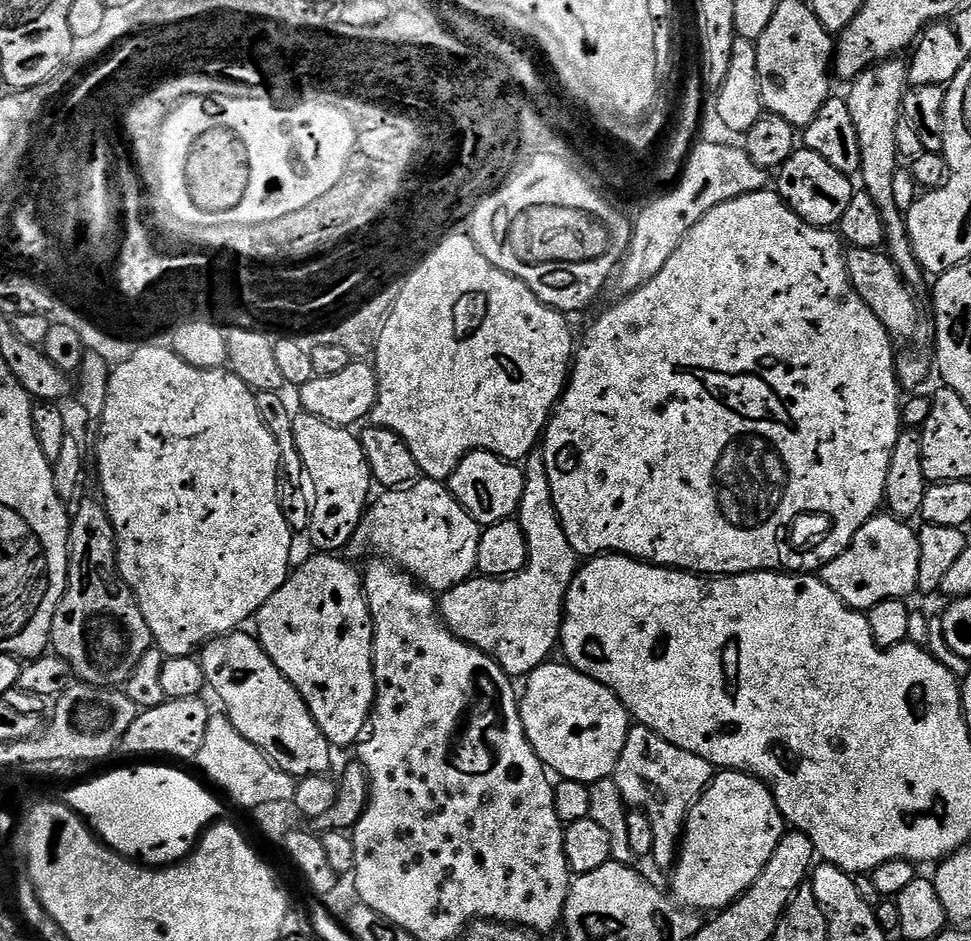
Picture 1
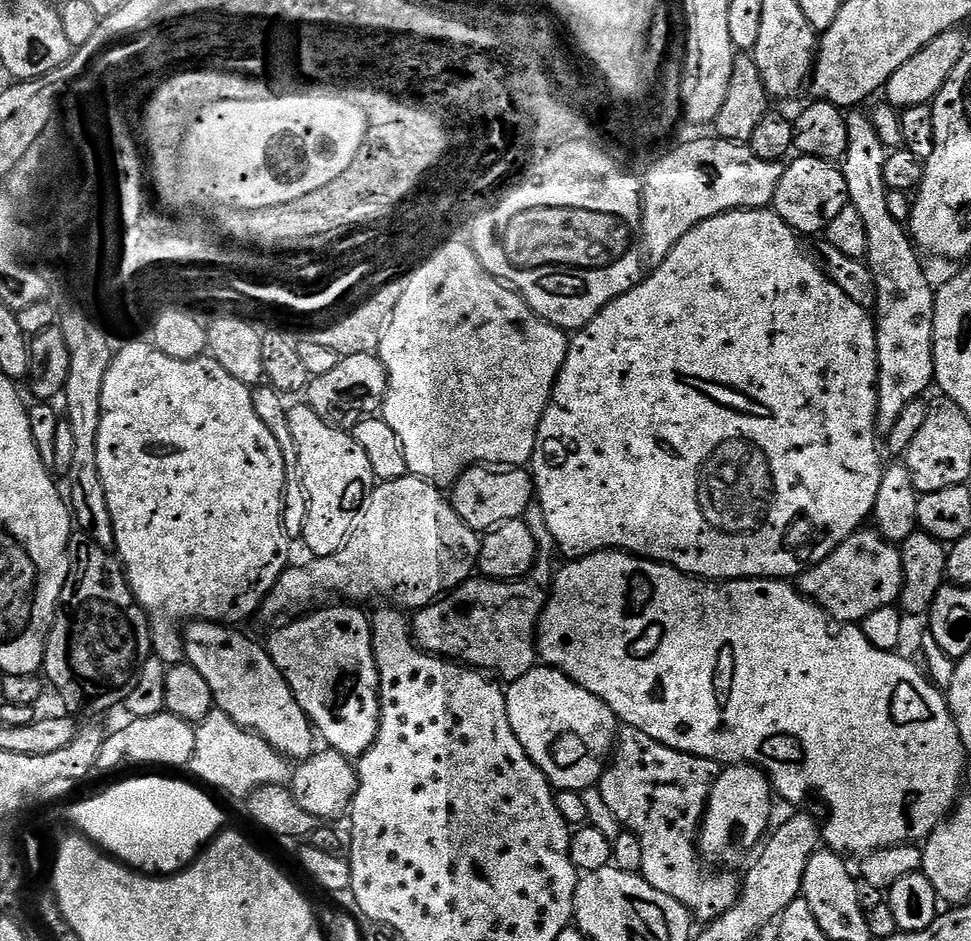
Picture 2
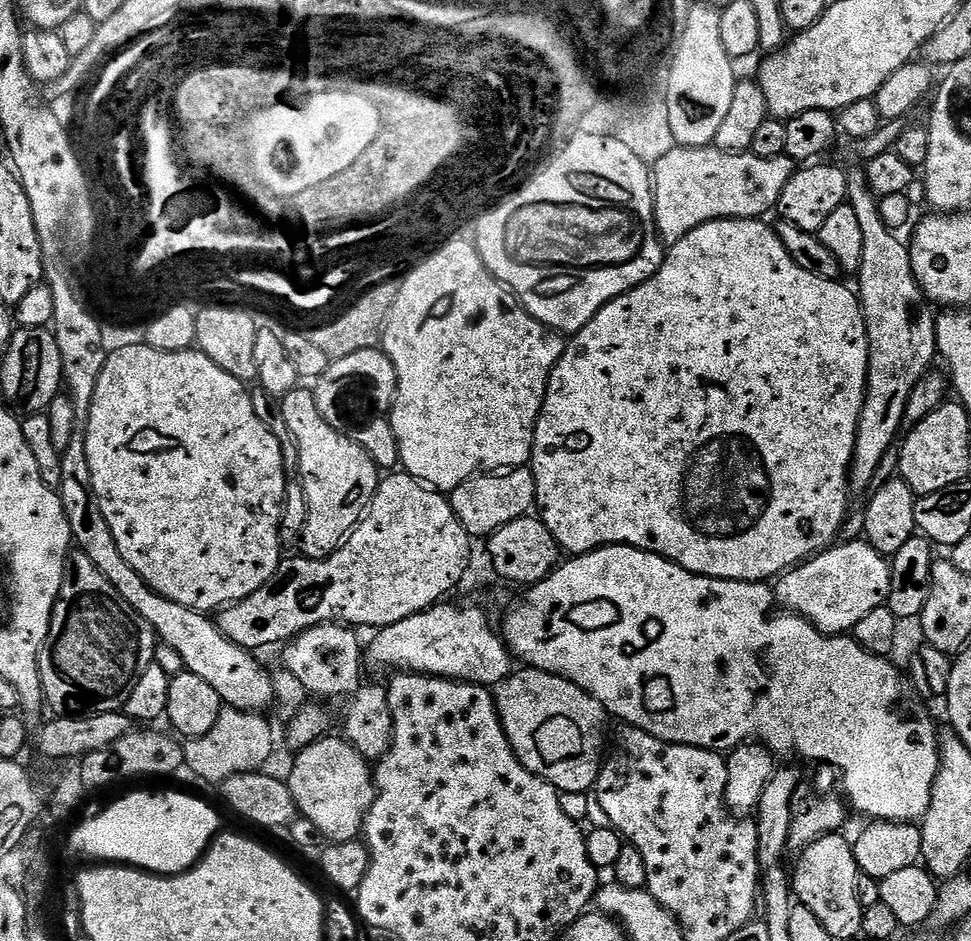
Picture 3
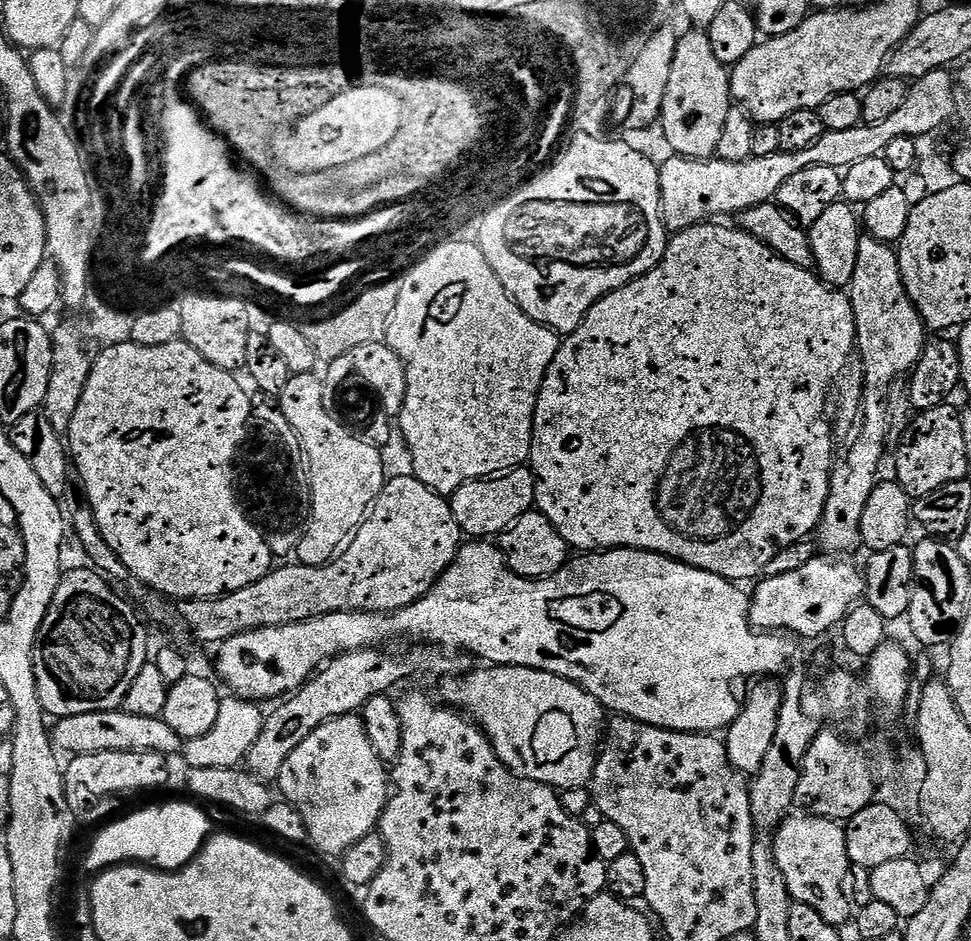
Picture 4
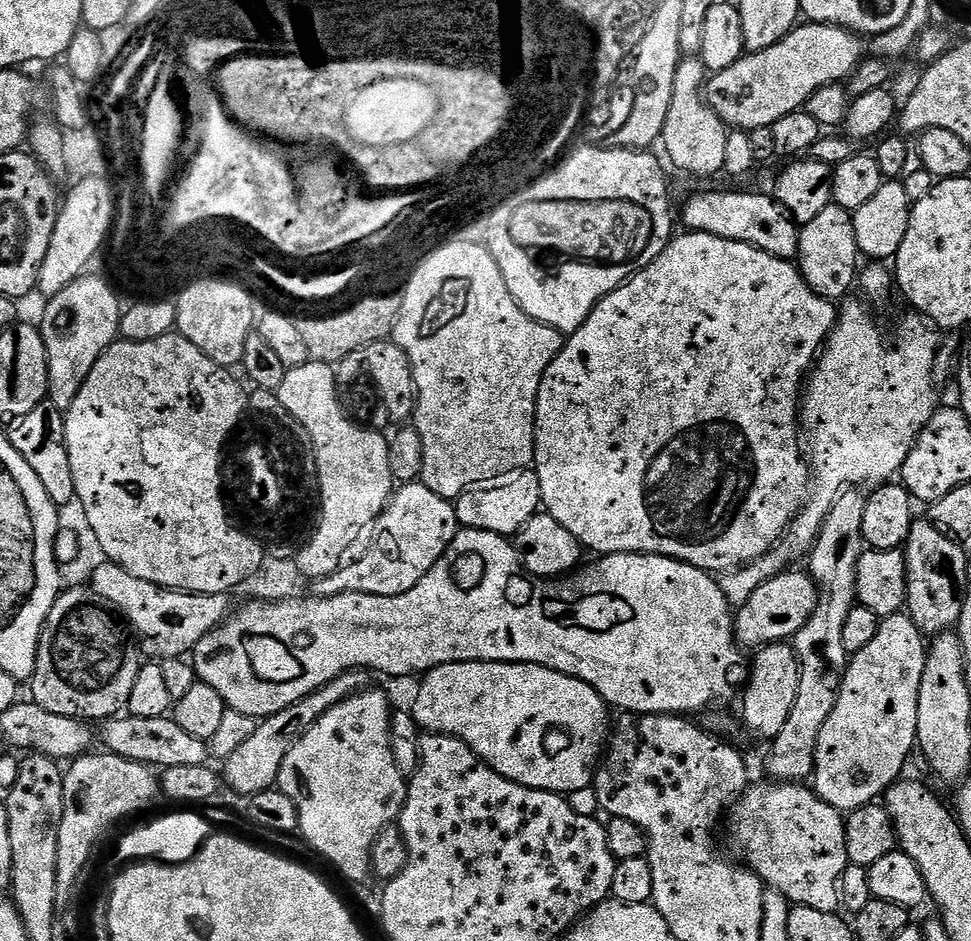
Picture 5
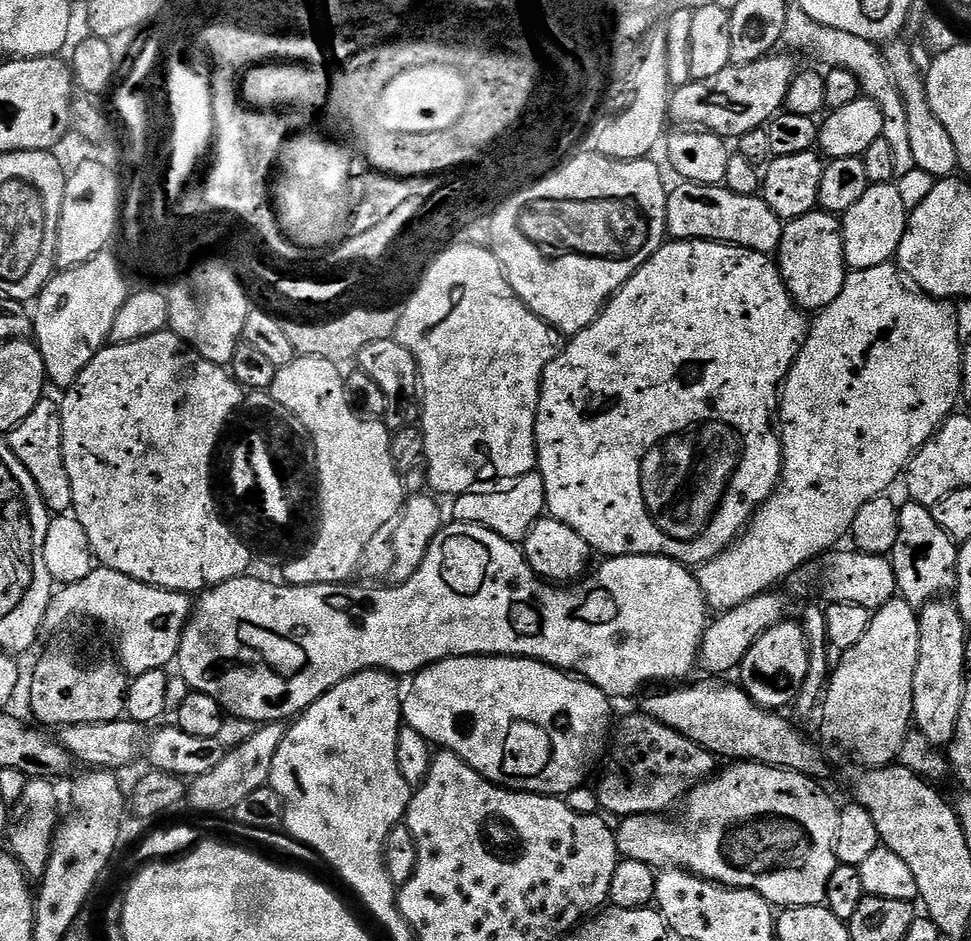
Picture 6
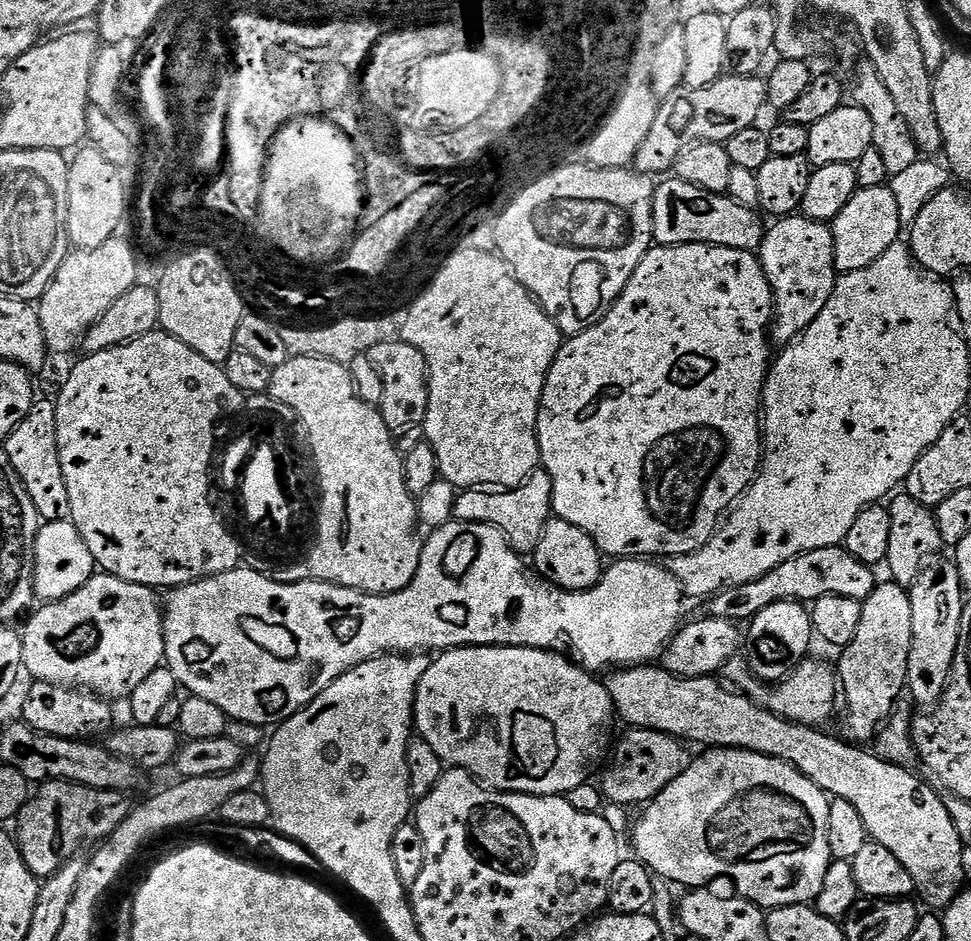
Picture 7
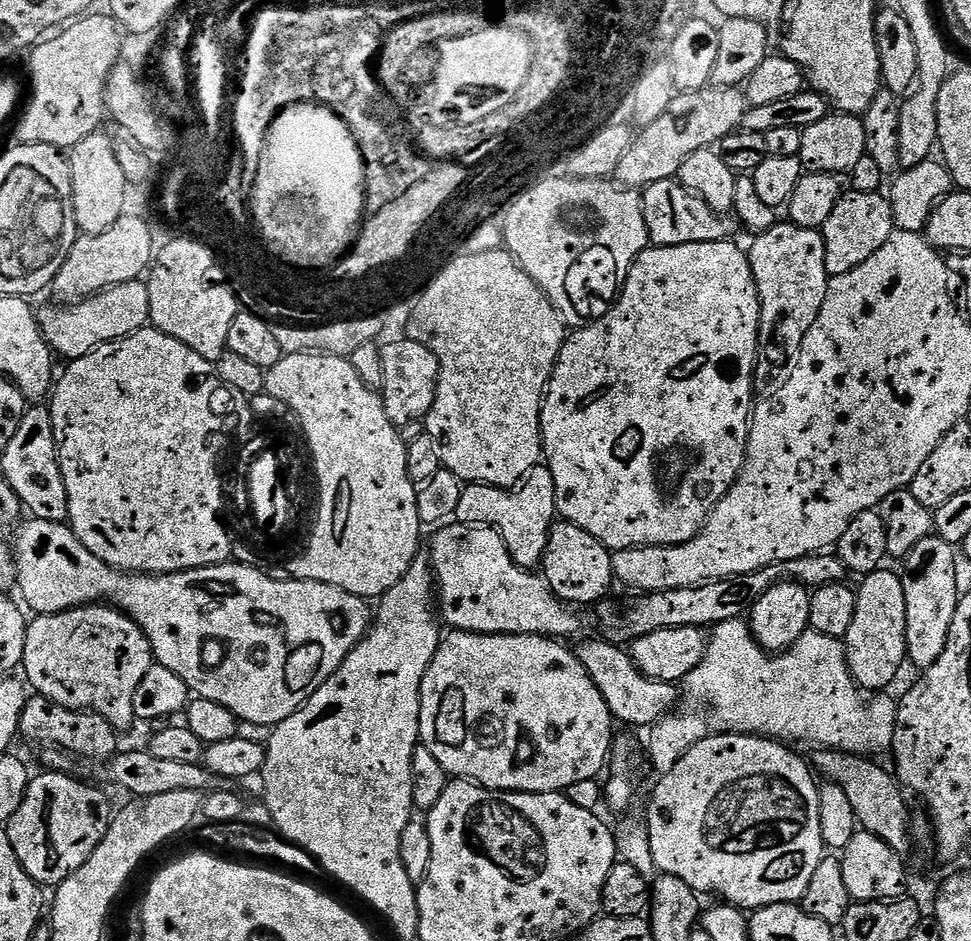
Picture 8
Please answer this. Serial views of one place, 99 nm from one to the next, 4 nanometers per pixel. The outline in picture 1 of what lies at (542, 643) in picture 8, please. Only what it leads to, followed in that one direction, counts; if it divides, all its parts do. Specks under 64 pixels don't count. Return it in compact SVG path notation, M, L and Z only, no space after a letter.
M549 662L538 666L526 678L525 684L528 685L524 692L522 688L522 695L519 697L522 726L526 730L530 746L545 768L561 780L573 780L591 786L599 780L609 779L615 773L618 758L626 746L630 717L622 701L606 686L602 686L602 682L582 674L567 662L559 663Z

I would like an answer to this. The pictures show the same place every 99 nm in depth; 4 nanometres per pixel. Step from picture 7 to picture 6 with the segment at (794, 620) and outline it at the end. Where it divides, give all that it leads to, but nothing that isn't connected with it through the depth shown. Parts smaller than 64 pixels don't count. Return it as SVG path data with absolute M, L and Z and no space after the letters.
M791 618L770 626L750 650L746 650L746 658L742 658L738 669L738 683L755 704L769 710L784 710L784 707L795 705L796 696L802 690L804 680L808 677L808 654L810 645L803 627Z

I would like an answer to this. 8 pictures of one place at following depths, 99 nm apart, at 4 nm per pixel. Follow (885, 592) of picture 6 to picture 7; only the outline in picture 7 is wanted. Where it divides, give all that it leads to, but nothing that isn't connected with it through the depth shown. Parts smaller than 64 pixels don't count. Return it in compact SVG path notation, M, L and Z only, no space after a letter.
M842 546L810 550L806 554L798 554L798 558L786 558L786 562L774 566L774 570L762 574L762 578L754 582L723 588L717 596L707 601L706 612L709 616L717 616L723 620L748 622L758 614L758 610L766 610L766 606L774 606L774 602L783 600L811 602L818 598L837 596L863 602L878 583L878 577L872 572L875 572L873 565L858 562L858 558L854 558L854 554L850 554Z

